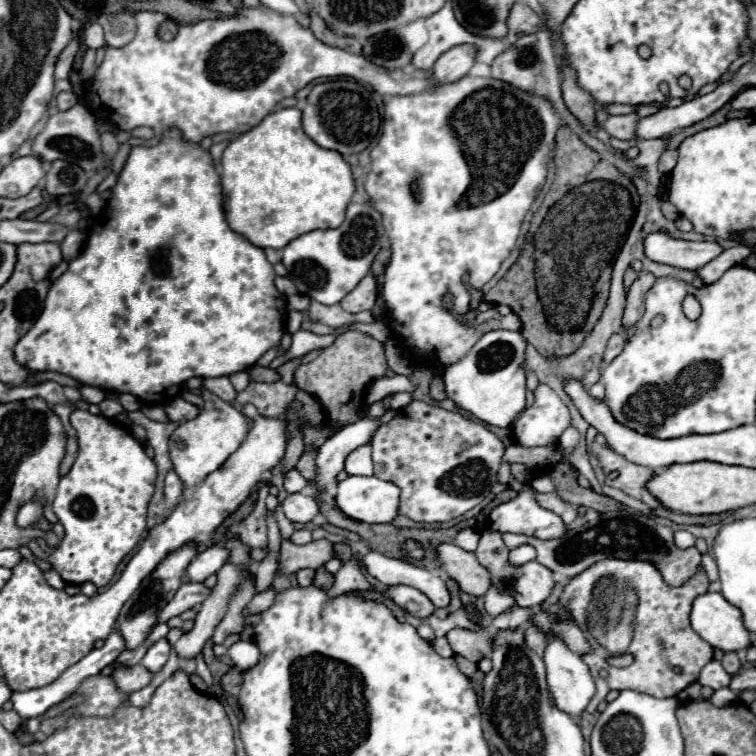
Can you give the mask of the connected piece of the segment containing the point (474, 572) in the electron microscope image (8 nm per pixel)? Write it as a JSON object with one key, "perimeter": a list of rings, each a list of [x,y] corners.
{"perimeter":[[[442,543],[438,547],[440,565],[446,573],[458,581],[460,589],[468,595],[480,597],[490,589],[490,573],[484,569],[474,553],[468,553],[452,543]]]}

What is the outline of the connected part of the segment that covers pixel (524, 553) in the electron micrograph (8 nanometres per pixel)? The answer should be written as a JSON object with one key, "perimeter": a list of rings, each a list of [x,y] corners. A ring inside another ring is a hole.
{"perimeter":[[[532,545],[514,547],[514,549],[510,549],[510,555],[508,555],[508,561],[510,561],[510,565],[514,565],[514,567],[520,567],[520,565],[532,561],[532,559],[536,559],[536,551],[534,551]]]}

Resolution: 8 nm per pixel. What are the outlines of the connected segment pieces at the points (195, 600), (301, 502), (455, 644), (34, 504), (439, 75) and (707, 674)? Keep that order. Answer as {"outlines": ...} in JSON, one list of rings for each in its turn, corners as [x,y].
{"outlines":[[[[182,583],[182,587],[176,591],[172,601],[166,603],[166,607],[158,613],[158,623],[166,623],[168,619],[198,607],[206,597],[210,595],[210,589],[204,587],[202,583]]],[[[310,493],[288,495],[282,503],[282,509],[284,509],[284,515],[294,523],[308,523],[320,511],[320,507],[316,505],[316,497],[312,497]]],[[[452,629],[446,637],[448,637],[454,653],[458,653],[458,655],[466,657],[468,661],[474,661],[474,663],[478,663],[482,657],[490,655],[492,643],[496,639],[496,635],[490,633],[488,629],[480,629],[480,631]]],[[[34,499],[34,501],[26,503],[26,505],[20,509],[16,521],[18,521],[20,527],[32,527],[42,515],[44,515],[44,507],[42,507],[40,499]]],[[[456,45],[456,49],[448,49],[448,53],[440,55],[436,65],[432,67],[432,75],[438,83],[452,83],[460,77],[468,75],[476,61],[478,49],[474,45]]],[[[712,659],[712,661],[702,669],[702,673],[700,673],[700,677],[698,677],[698,683],[700,683],[700,685],[708,685],[708,687],[712,687],[712,689],[722,689],[722,687],[728,687],[730,679],[732,679],[732,677],[724,671],[724,667],[720,665],[720,661]]]]}

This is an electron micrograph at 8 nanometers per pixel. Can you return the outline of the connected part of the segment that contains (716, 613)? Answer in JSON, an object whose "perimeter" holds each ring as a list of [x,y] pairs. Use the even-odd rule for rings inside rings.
{"perimeter":[[[706,593],[694,599],[692,629],[714,649],[740,651],[750,645],[750,631],[742,623],[742,611],[720,593]]]}

